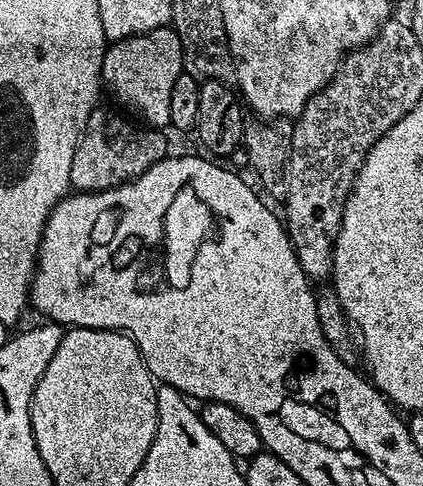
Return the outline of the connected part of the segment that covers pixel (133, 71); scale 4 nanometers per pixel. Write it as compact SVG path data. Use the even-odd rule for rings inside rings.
M171 26L113 42L102 59L102 79L107 90L112 90L120 102L138 112L143 118L140 119L153 128L164 129L170 125L169 100L173 84L183 71L182 44Z

